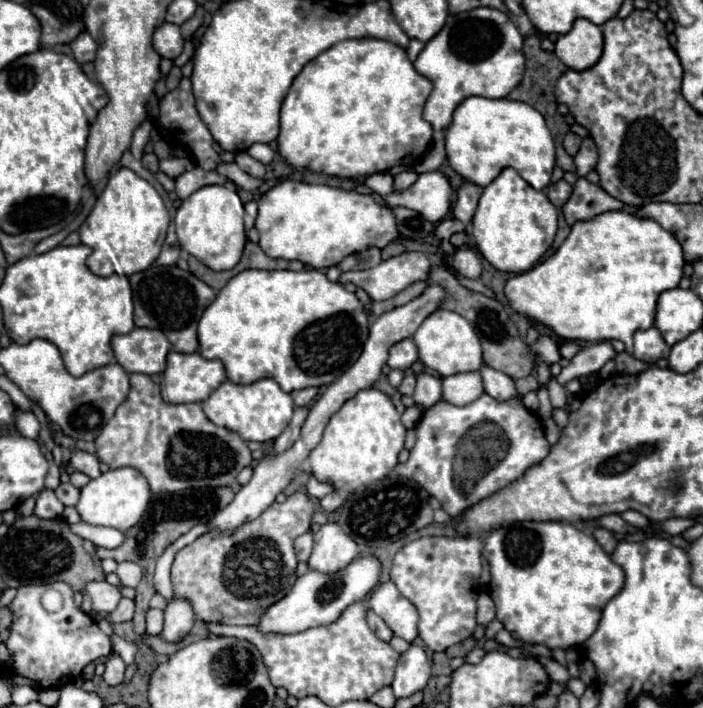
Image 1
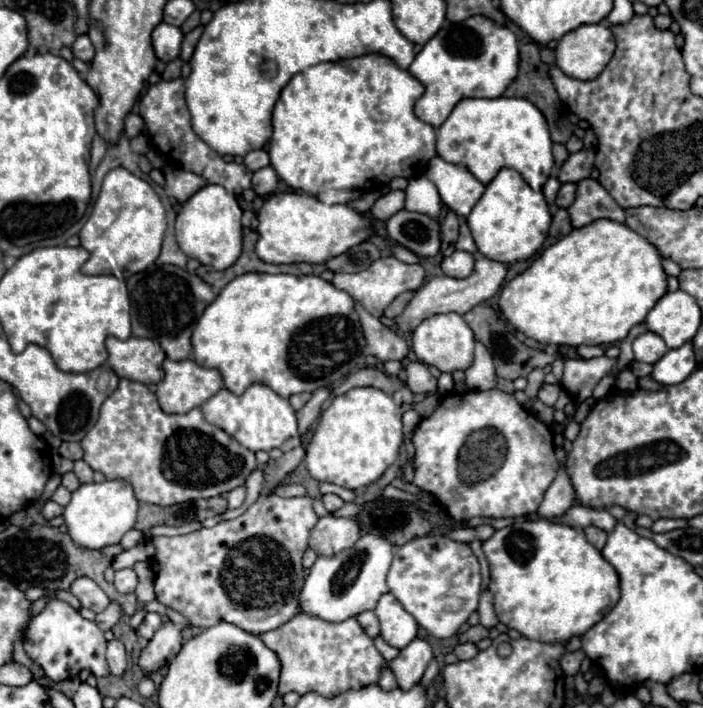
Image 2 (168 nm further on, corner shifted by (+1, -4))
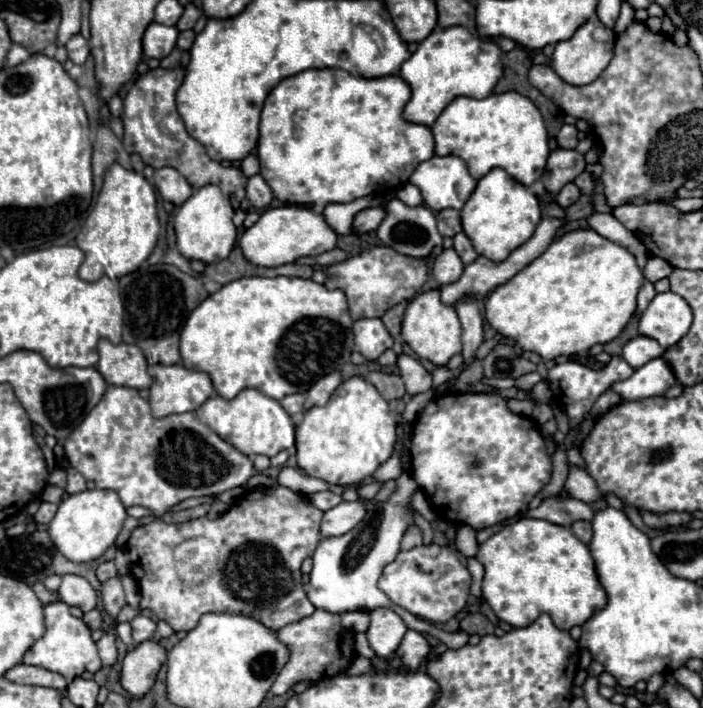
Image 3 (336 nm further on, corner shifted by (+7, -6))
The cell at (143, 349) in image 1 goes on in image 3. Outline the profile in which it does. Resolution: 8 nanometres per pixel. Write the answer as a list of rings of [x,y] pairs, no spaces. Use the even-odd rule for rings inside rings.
[[[99,340],[99,364],[97,370],[103,374],[107,384],[129,386],[129,388],[149,388],[151,376],[147,372],[147,360],[143,352],[133,344],[111,344],[109,340]]]

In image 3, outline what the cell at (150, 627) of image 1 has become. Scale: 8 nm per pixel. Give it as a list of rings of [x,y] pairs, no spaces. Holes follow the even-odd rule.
[[[141,614],[131,620],[131,628],[133,628],[135,644],[141,644],[141,642],[155,636],[155,622],[151,618],[147,618],[147,616],[141,616]]]

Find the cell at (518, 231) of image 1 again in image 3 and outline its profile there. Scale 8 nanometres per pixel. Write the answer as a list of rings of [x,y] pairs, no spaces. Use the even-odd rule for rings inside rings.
[[[493,168],[477,182],[475,192],[461,210],[461,222],[463,232],[473,242],[477,254],[493,262],[501,262],[533,236],[537,224],[541,222],[541,206],[533,190],[521,186],[505,170]]]

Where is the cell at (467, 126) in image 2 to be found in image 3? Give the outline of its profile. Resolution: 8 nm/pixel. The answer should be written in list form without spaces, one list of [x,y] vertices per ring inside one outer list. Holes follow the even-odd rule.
[[[517,92],[491,94],[483,100],[459,96],[441,112],[431,130],[435,136],[435,154],[457,154],[467,162],[469,174],[475,180],[493,168],[503,168],[517,182],[531,186],[541,178],[547,164],[549,146],[543,118],[531,100]]]

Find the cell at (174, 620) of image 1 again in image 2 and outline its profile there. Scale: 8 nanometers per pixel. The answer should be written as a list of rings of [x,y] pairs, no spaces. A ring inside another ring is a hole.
[[[165,622],[159,632],[149,640],[149,644],[139,654],[139,668],[145,674],[157,672],[163,664],[173,660],[181,648],[181,632],[175,628],[173,622]]]

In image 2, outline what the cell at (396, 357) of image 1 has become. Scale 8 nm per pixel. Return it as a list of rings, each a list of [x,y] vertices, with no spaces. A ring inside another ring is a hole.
[[[357,304],[355,308],[357,308],[359,320],[361,320],[361,326],[363,326],[369,354],[379,358],[381,362],[403,360],[409,350],[405,338],[399,336],[397,332],[393,332],[391,328],[387,328],[379,318],[371,316],[361,304]]]

